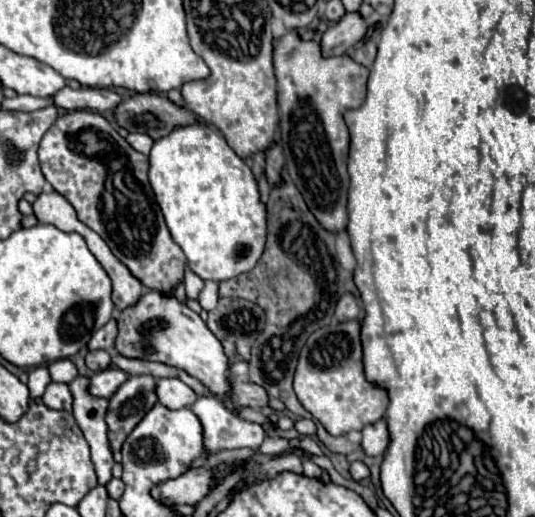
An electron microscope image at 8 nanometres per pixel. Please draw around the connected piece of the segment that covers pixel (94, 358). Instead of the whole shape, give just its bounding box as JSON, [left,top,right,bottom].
[85,350,111,372]

